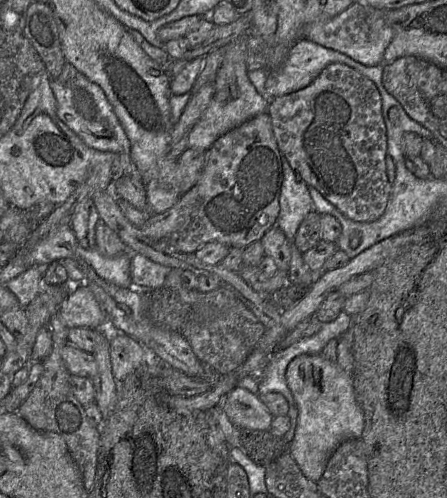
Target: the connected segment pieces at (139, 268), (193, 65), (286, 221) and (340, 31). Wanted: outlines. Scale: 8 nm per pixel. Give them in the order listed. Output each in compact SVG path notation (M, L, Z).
M132 254L130 274L132 286L139 290L156 290L165 285L166 278L172 268L156 263L151 259Z
M205 59L174 60L169 67L164 68L169 74L171 92L174 96L191 93L196 79L205 65Z
M282 155L284 181L280 194L280 213L276 225L293 242L300 224L312 211L316 211L308 185L292 169Z
M354 2L330 20L305 26L303 39L343 53L365 66L376 66L383 62L385 51L393 39L393 30L385 21L386 11Z

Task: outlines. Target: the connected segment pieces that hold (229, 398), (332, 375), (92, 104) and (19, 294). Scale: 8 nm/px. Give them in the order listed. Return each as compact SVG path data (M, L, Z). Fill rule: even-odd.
M236 387L224 399L222 409L239 429L270 430L274 416L258 394Z
M322 354L301 355L290 363L287 383L298 407L298 424L289 452L303 474L318 482L334 450L348 439L361 438L363 433L364 414L355 398L353 374L344 371L336 362L327 360Z
M66 63L62 73L50 81L57 104L59 119L75 132L89 147L119 155L116 178L137 173L131 159L131 143L103 89L91 82L72 64Z
M47 265L30 267L6 284L7 289L17 297L20 307L26 309L38 294L43 291L46 270Z

